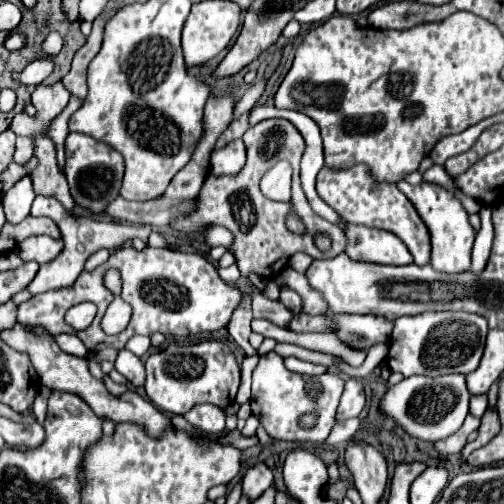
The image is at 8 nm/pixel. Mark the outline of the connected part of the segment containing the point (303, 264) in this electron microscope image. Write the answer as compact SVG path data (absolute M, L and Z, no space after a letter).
M300 252L296 256L292 256L292 260L288 262L288 266L294 268L296 272L306 272L310 264L312 264L312 258L308 254L300 254Z

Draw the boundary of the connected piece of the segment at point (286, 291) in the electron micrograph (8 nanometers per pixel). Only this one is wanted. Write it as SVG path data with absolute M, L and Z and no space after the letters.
M282 286L280 288L280 302L288 310L292 310L294 314L300 314L300 296L292 288L288 288L288 286Z

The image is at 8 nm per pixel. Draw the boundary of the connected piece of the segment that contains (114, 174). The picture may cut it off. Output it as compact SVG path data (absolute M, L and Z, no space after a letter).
M70 132L66 138L66 164L64 164L64 176L70 186L70 194L74 202L88 210L94 216L106 214L106 206L118 198L120 184L124 176L124 158L114 148L106 146L104 142L92 140L86 134Z

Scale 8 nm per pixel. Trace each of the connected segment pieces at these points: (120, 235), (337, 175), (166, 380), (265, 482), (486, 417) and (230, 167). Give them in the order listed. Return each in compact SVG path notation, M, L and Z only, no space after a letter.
M36 196L34 204L32 204L32 212L34 217L48 216L52 218L60 232L62 232L62 238L64 238L64 250L60 252L58 258L54 258L52 262L40 266L36 278L32 280L32 284L28 286L28 290L32 294L40 294L40 292L48 292L48 290L58 290L58 288L68 288L76 282L76 278L80 276L82 268L84 268L84 262L86 258L100 250L100 248L118 248L122 246L126 240L132 240L136 236L140 236L140 228L138 226L128 226L128 224L108 224L108 222L98 222L98 220L92 220L92 218L76 218L74 214L68 216L68 212L64 212L64 208L60 208L60 204L56 204L56 200L52 198L44 198L44 196Z
M358 164L358 166L346 168L346 170L334 170L334 168L324 166L316 178L316 190L318 190L320 198L342 216L344 222L388 230L406 244L406 248L414 256L416 264L430 262L428 230L424 228L424 222L420 220L416 208L412 206L412 202L406 200L406 196L398 190L396 184L374 182L372 174L368 172L368 166Z
M206 340L200 344L168 344L154 352L146 360L146 394L152 404L168 414L186 414L198 404L214 404L226 408L234 402L240 386L240 366L232 350L218 340Z
M256 462L254 466L248 468L248 472L244 474L244 484L242 484L242 492L250 498L256 500L270 484L272 484L272 470L264 464L264 462Z
M488 408L481 418L481 424L478 429L478 439L466 444L462 450L462 456L466 458L470 452L486 445L500 431L501 424L499 415L495 408Z
M242 138L228 142L224 148L218 148L216 154L212 154L212 174L230 174L234 176L236 172L240 172L246 164L246 146L242 142Z

